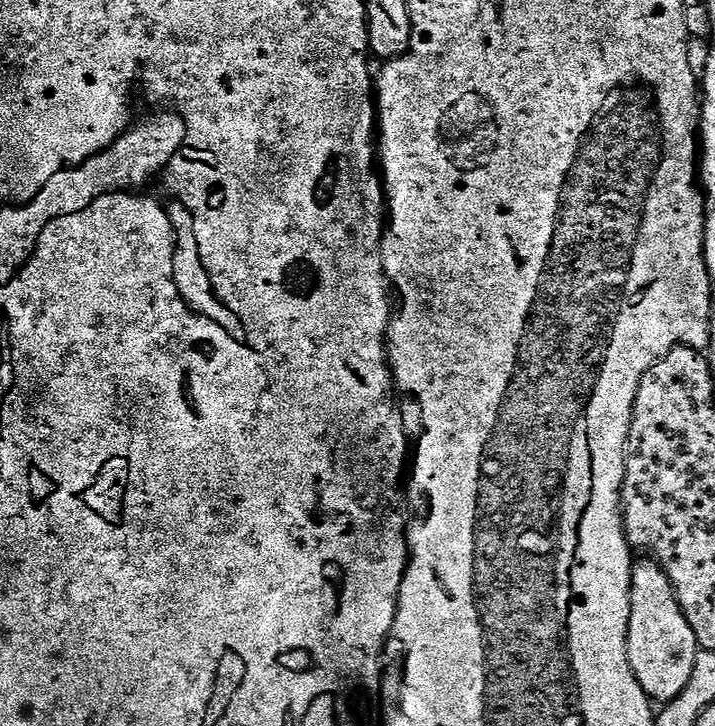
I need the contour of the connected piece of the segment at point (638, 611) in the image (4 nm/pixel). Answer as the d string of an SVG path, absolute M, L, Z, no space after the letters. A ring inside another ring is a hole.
M647 559L641 564L639 561L632 570L628 661L648 699L667 702L686 690L686 682L690 682L690 674L694 674L698 645L694 630L676 601L670 578L655 559Z

